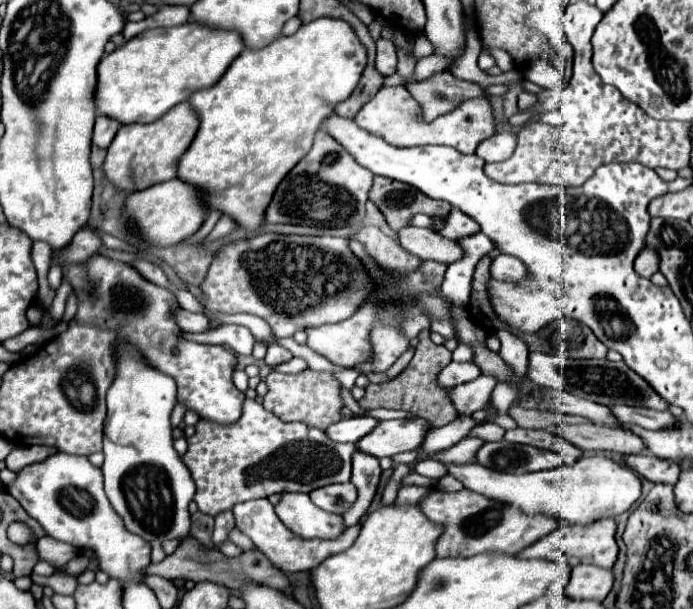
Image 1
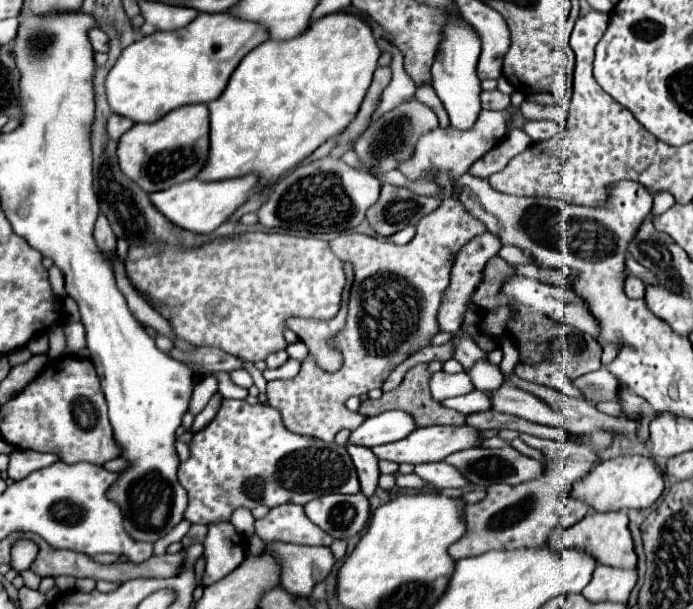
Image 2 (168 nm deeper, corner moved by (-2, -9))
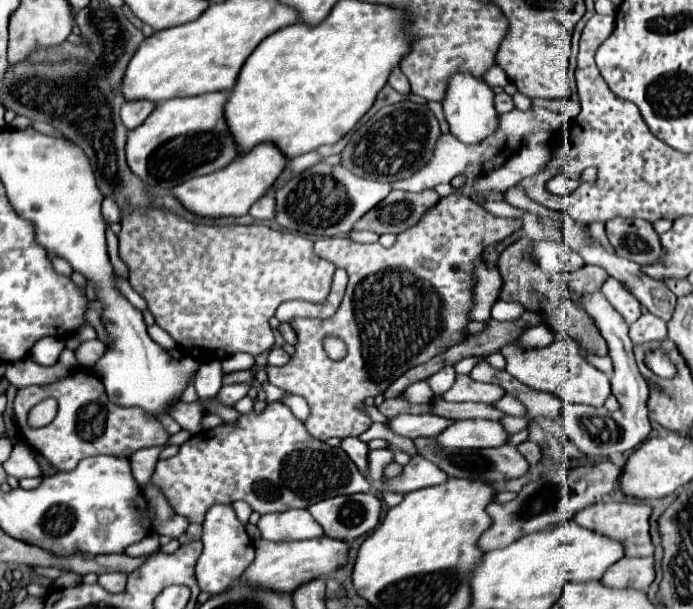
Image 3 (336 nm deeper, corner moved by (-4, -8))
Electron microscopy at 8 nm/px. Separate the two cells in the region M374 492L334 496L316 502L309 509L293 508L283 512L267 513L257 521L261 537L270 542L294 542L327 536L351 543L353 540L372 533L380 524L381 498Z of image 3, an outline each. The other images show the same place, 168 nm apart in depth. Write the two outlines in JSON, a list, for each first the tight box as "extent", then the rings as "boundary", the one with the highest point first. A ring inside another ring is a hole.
[{"extent":[309,492,381,543],"boundary":[[[374,492],[358,493],[350,495],[334,496],[316,502],[309,506],[309,513],[311,517],[315,518],[316,522],[323,527],[325,536],[328,538],[334,538],[339,541],[347,541],[351,543],[353,540],[372,533],[374,528],[380,524],[381,510],[381,498]]]},{"extent":[257,508,325,542],"boundary":[[[293,508],[267,513],[257,521],[261,537],[270,542],[294,542],[325,536],[323,527],[311,517],[308,509]]]}]

